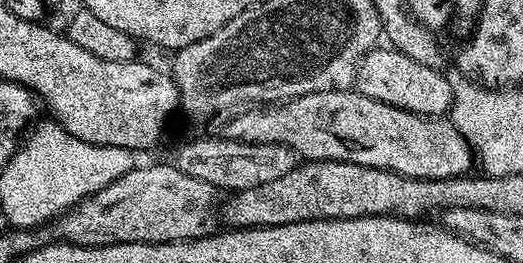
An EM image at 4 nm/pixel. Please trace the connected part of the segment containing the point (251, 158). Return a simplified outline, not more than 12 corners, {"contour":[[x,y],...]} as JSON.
{"contour":[[195,139],[174,166],[223,193],[297,166],[284,143]]}

